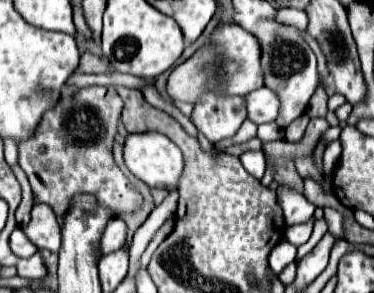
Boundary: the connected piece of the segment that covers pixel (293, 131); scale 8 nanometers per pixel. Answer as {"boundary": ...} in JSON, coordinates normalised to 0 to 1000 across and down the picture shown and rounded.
{"boundary":[[[821,389],[791,406],[762,440],[762,478],[770,485],[797,485],[802,481],[813,457],[818,433],[829,413]]]}

